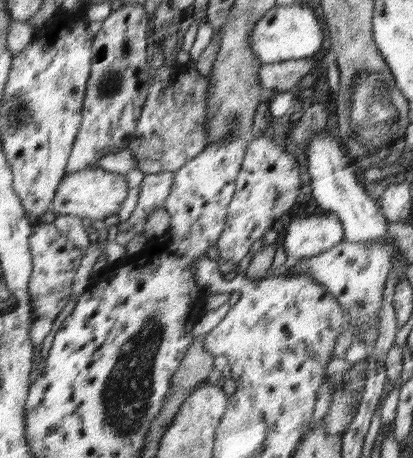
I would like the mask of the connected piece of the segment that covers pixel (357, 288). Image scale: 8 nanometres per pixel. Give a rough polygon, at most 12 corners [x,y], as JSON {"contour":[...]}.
{"contour":[[389,235],[344,239],[287,274],[311,276],[359,326],[379,317]]}

